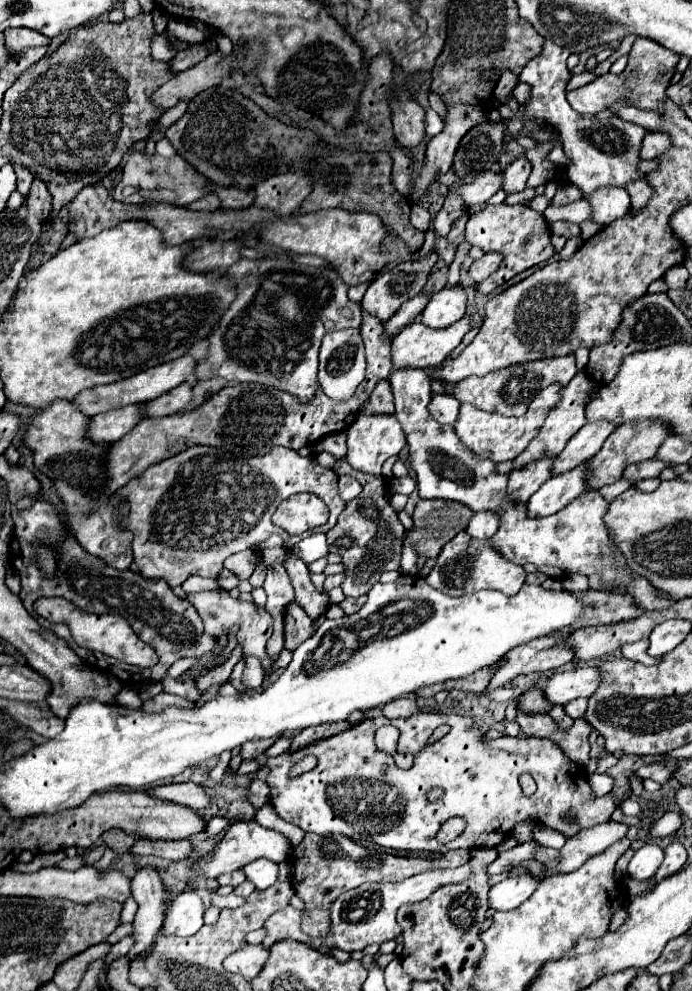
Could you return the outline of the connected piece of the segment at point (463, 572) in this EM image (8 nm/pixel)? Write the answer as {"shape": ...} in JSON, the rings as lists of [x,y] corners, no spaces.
{"shape":[[[460,531],[452,541],[444,545],[440,551],[436,565],[426,577],[428,585],[450,595],[450,597],[462,597],[476,593],[480,589],[498,589],[506,595],[514,595],[520,591],[520,587],[526,581],[526,571],[522,565],[516,565],[508,559],[504,559],[492,545],[490,539],[472,539],[466,531]]]}

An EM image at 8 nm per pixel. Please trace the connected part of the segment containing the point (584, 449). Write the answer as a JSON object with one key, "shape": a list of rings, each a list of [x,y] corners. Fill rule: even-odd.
{"shape":[[[594,421],[594,423],[586,423],[564,447],[564,451],[558,455],[558,465],[554,465],[554,475],[558,473],[566,473],[570,469],[574,469],[576,465],[580,465],[582,461],[588,461],[590,457],[594,457],[604,441],[608,439],[608,435],[616,429],[616,425],[612,421]]]}

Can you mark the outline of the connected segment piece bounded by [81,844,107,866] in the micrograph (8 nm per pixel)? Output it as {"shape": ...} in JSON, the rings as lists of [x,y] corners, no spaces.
{"shape":[[[103,844],[101,846],[96,847],[95,849],[85,850],[81,855],[84,859],[84,865],[90,866],[97,862],[101,858],[106,848],[107,846]]]}

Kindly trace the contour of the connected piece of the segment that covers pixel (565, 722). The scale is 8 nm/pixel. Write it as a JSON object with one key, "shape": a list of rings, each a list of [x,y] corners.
{"shape":[[[554,705],[552,711],[550,711],[550,717],[554,717],[554,721],[556,721],[560,727],[570,727],[570,725],[572,725],[572,717],[566,715],[566,711],[564,711],[562,705]]]}

